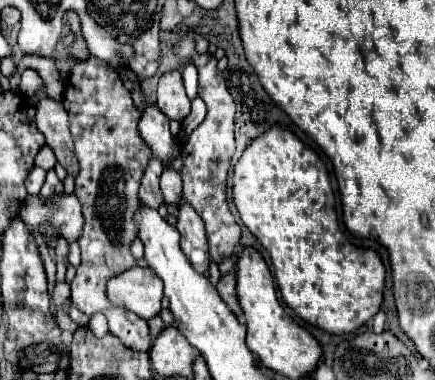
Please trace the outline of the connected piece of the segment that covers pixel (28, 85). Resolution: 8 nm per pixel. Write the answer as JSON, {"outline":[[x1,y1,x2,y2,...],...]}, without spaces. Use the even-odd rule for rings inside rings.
{"outline":[[26,69,21,77,20,92,30,98,33,96,33,92,36,92,39,88,43,88,43,92,49,96,45,84,37,72,32,69]]}

